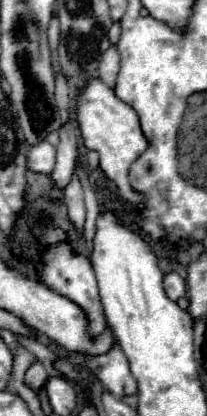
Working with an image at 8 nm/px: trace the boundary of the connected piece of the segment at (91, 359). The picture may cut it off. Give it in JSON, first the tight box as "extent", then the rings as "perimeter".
{"extent":[86,342,138,398],"perimeter":[[[116,342],[104,354],[86,354],[86,368],[116,398],[136,394],[138,390],[136,378],[128,368],[128,360]]]}

